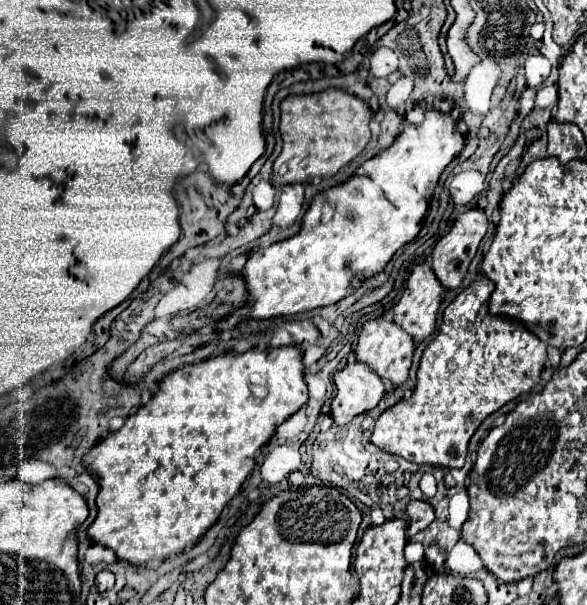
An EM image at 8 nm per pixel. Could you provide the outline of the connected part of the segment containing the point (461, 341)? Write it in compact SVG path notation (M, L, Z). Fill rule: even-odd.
M482 280L460 292L454 302L444 310L444 322L438 336L430 342L420 360L418 384L410 400L400 400L378 418L370 442L388 454L402 456L414 464L430 464L442 468L462 468L466 458L468 440L492 412L506 402L532 390L540 382L540 372L546 364L546 344L534 334L524 332L522 326L504 318L492 318L488 314L488 298L494 290L494 282Z

